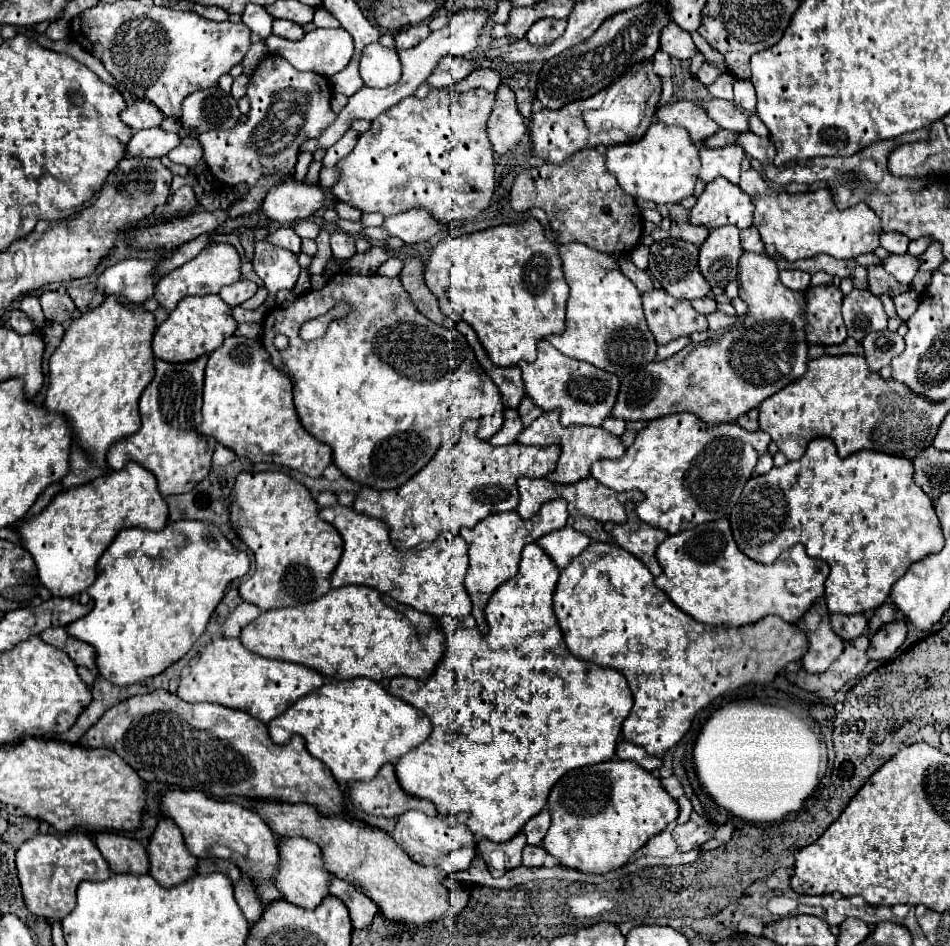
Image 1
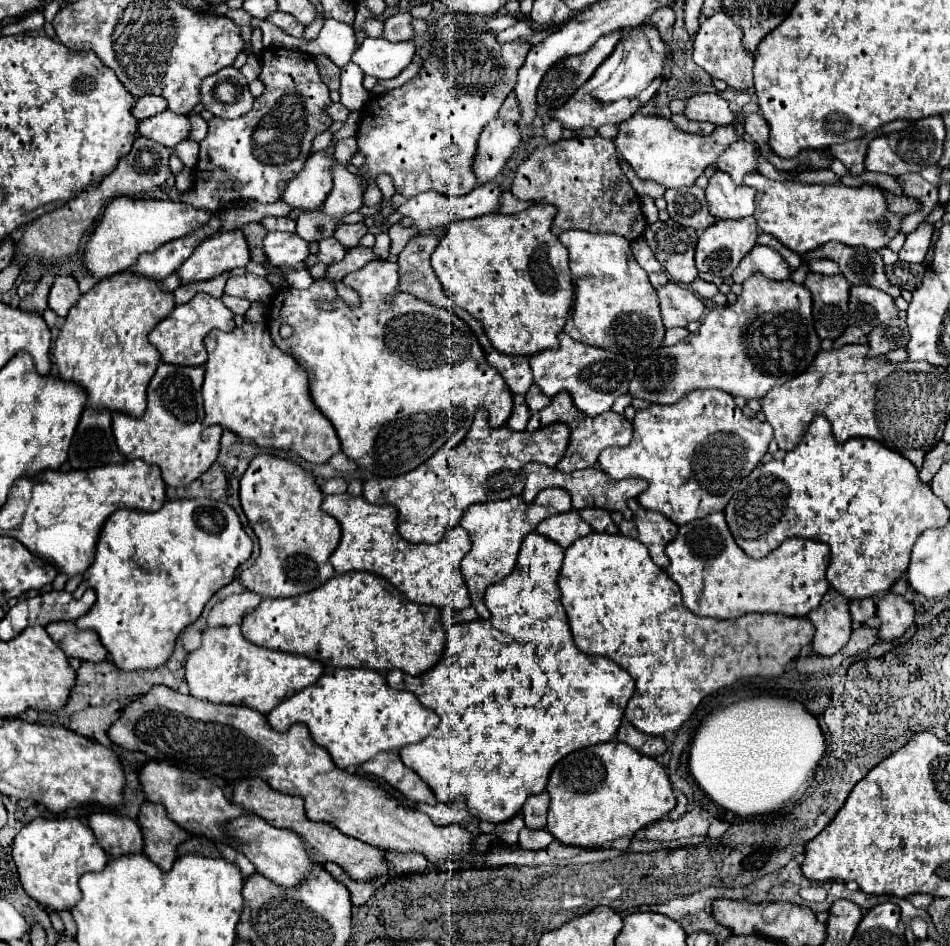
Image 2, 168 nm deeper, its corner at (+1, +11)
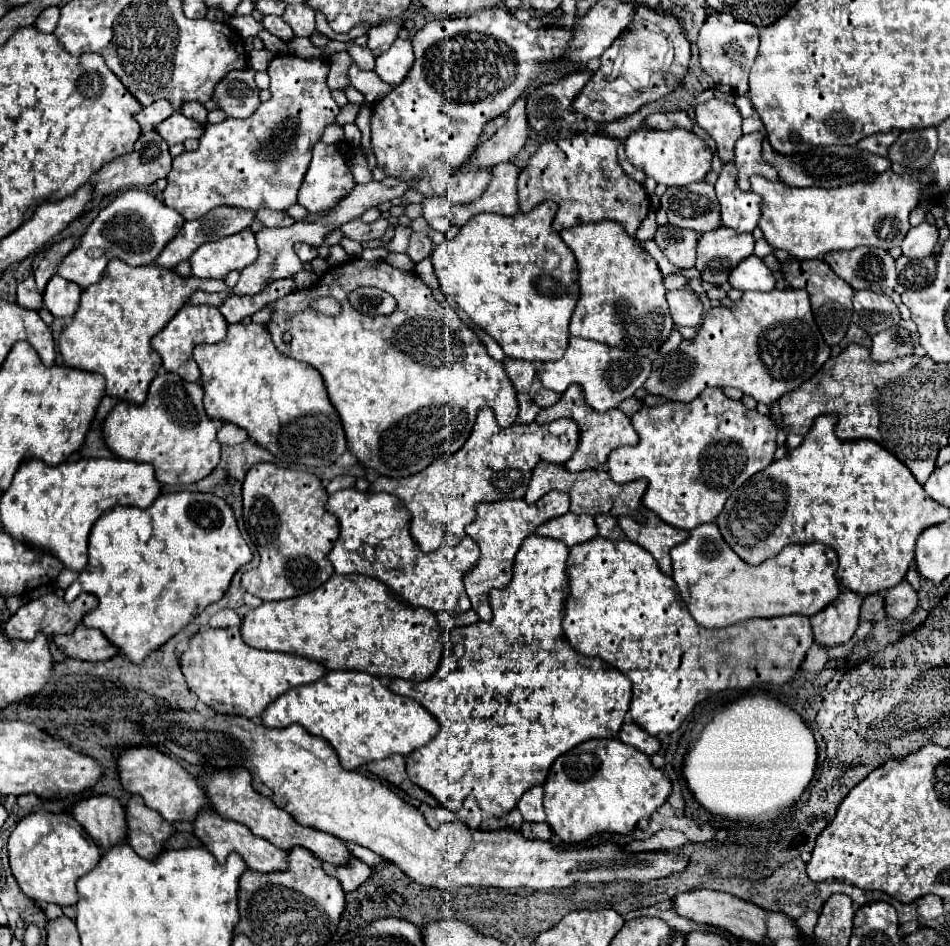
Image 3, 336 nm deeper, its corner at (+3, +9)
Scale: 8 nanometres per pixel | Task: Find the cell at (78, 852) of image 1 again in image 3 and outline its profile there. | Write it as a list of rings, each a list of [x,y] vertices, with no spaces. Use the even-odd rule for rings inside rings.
[[[35,811],[23,817],[7,839],[9,865],[21,891],[33,901],[57,903],[61,907],[77,903],[75,883],[101,859],[101,851],[85,829],[67,813]]]

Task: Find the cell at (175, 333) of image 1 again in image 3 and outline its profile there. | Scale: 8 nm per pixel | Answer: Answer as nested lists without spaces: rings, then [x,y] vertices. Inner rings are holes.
[[[185,305],[179,309],[179,313],[165,325],[163,331],[159,331],[151,345],[161,355],[163,367],[171,373],[177,373],[185,381],[199,381],[199,367],[193,359],[193,347],[199,343],[219,343],[227,335],[227,321],[219,313],[217,307],[209,305]]]

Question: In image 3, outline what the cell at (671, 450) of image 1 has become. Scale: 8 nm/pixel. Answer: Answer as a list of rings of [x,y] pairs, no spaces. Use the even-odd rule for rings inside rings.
[[[713,387],[705,389],[705,393],[701,393],[691,403],[669,401],[655,407],[643,405],[643,409],[635,413],[631,421],[639,435],[639,443],[635,447],[615,449],[607,459],[607,471],[617,483],[629,483],[641,477],[647,479],[649,487],[643,495],[643,505],[677,529],[691,531],[703,523],[715,521],[727,497],[751,475],[769,467],[777,451],[777,429],[771,417],[745,409],[741,401],[733,401],[721,389]]]

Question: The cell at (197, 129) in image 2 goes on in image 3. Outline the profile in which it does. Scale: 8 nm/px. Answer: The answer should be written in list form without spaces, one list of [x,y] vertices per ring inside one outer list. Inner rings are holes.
[[[191,101],[191,103],[185,103],[179,113],[183,113],[185,117],[189,119],[195,119],[195,121],[201,121],[203,125],[207,123],[207,109],[203,103],[197,103],[197,101]]]

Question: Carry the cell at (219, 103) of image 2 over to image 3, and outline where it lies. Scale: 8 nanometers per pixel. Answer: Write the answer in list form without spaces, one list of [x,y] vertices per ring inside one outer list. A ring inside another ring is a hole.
[[[231,71],[215,89],[213,97],[219,107],[229,117],[249,117],[257,111],[259,99],[259,87],[255,85],[255,71]]]

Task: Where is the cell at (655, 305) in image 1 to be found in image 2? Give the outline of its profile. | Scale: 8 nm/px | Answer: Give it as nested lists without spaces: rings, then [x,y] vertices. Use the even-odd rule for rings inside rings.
[[[673,281],[659,287],[657,297],[659,297],[659,309],[665,329],[685,327],[689,321],[701,319],[705,311],[703,301],[693,291]]]

